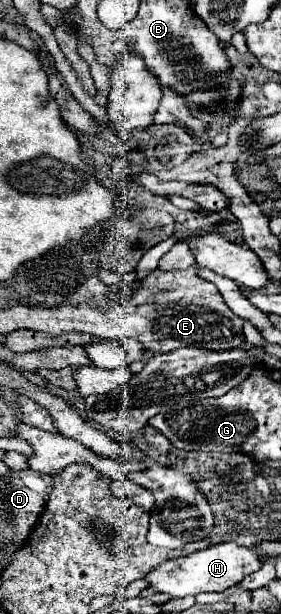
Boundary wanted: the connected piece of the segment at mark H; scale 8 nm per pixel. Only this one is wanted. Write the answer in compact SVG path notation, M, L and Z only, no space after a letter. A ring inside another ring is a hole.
M219 543L211 545L203 551L191 553L187 557L171 559L157 569L153 569L145 579L151 583L151 589L159 593L167 593L171 597L187 597L205 591L225 591L237 583L241 583L247 575L261 569L261 557L255 549L243 547L237 543Z

